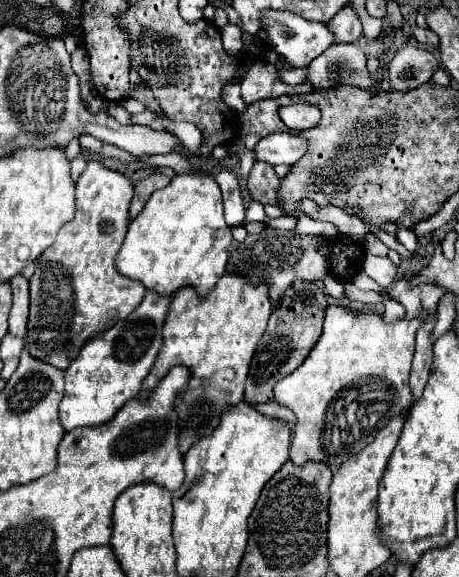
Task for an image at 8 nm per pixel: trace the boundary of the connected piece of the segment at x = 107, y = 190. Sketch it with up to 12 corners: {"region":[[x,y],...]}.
{"region":[[97,160],[29,280],[31,354],[61,370],[127,318],[133,180]]}

